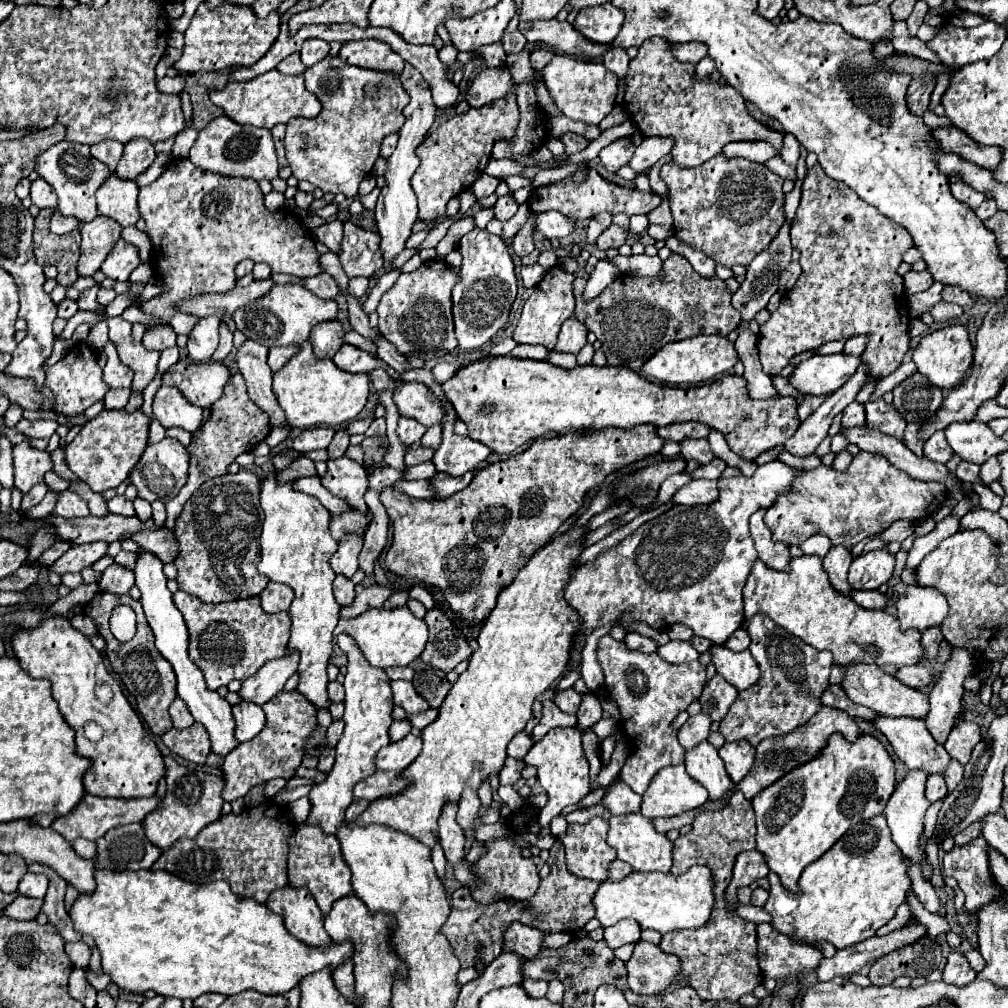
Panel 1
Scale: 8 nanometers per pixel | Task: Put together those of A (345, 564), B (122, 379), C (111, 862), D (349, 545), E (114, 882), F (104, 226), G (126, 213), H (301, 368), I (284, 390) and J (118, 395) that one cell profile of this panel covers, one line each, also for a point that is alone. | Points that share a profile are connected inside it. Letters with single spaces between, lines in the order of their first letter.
A D
B
C
E
F
G
H I
J

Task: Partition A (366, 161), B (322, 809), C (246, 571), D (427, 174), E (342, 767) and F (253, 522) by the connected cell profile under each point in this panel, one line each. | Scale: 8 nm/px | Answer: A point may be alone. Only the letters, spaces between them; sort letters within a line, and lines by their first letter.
A
B E
C F
D

